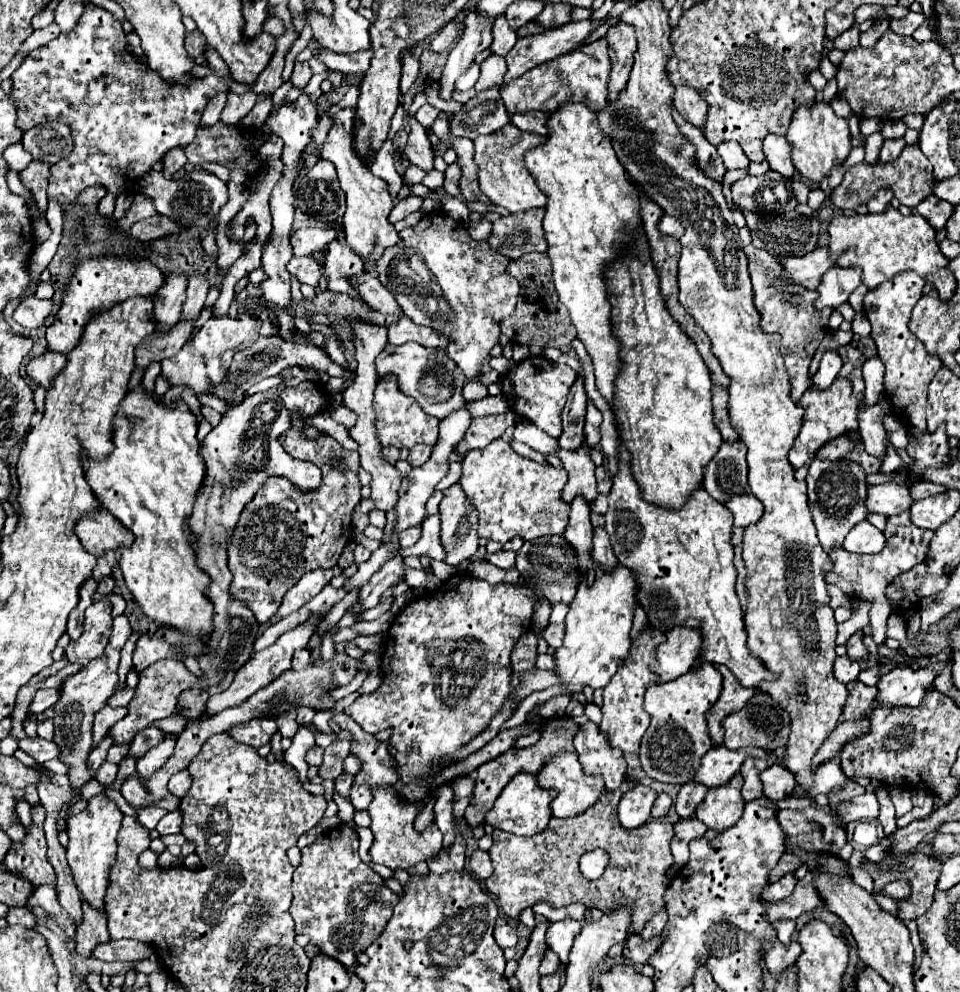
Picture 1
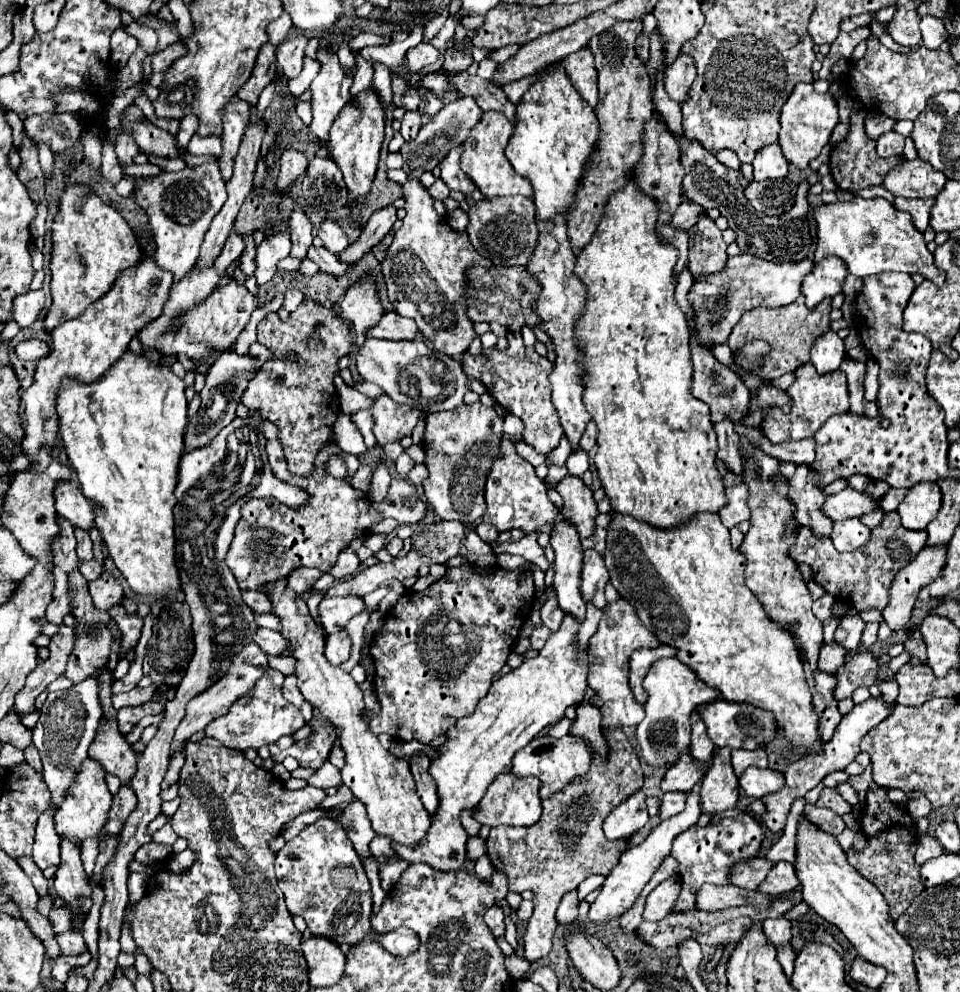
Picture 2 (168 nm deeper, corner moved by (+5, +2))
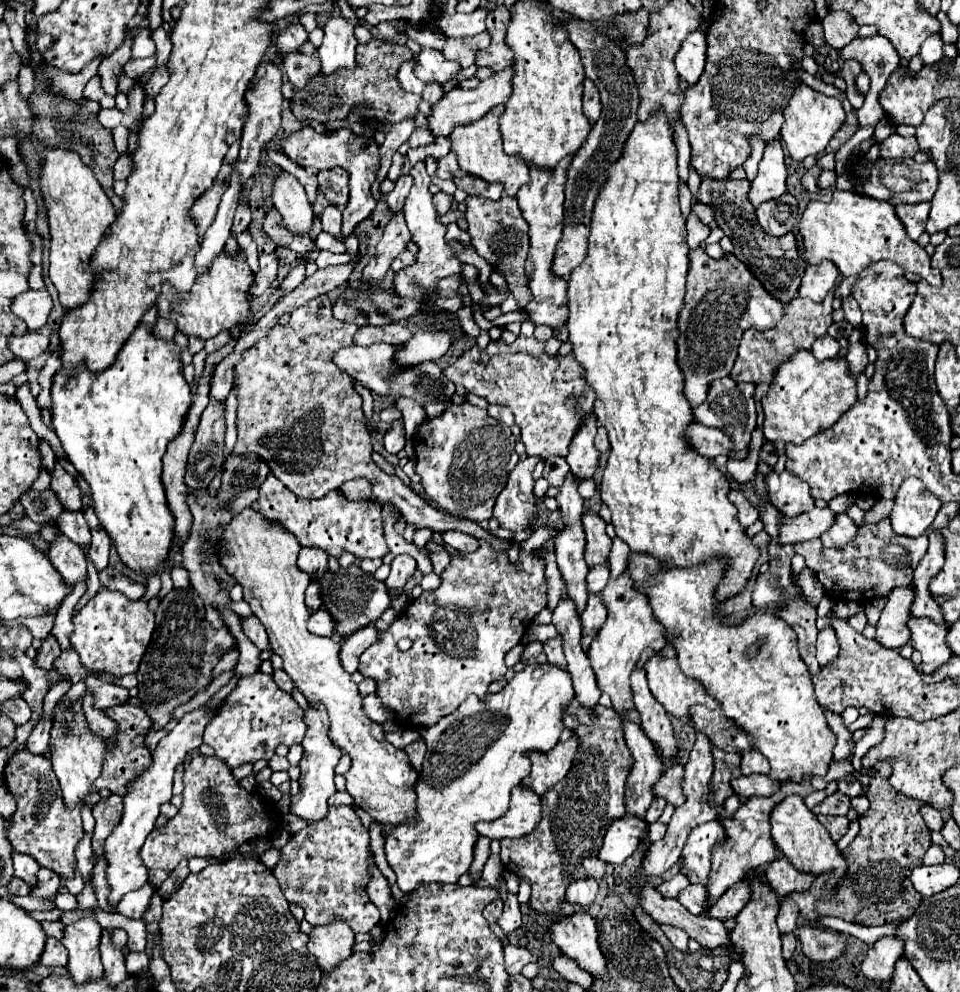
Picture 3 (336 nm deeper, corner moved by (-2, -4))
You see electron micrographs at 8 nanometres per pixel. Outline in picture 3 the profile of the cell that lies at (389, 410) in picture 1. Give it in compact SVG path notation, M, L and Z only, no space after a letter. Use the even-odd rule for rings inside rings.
M395 421L393 427L383 437L383 447L387 453L399 453L405 447L405 431L403 421Z

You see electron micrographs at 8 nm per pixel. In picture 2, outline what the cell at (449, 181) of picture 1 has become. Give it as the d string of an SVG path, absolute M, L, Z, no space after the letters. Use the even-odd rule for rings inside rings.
M438 177L438 179L434 181L434 185L430 187L430 195L432 195L434 199L446 199L448 193L450 193L450 189L448 189L448 185L446 185L440 177Z

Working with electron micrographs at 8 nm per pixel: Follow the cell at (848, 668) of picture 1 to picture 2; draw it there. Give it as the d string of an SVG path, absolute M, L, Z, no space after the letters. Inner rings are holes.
M830 643L820 649L820 659L818 659L820 671L834 675L844 663L846 663L846 651L838 643Z

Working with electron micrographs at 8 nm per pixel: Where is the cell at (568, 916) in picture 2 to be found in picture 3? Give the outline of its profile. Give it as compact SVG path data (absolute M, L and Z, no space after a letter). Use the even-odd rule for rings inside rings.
M577 879L569 885L567 901L577 909L587 911L587 905L595 899L595 895L597 895L597 881L595 879Z

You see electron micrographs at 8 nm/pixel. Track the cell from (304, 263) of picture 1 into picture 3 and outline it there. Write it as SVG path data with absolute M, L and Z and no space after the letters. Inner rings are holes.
M279 173L273 183L273 203L283 215L283 223L293 233L309 233L313 225L313 207L305 197L303 185L291 173Z

